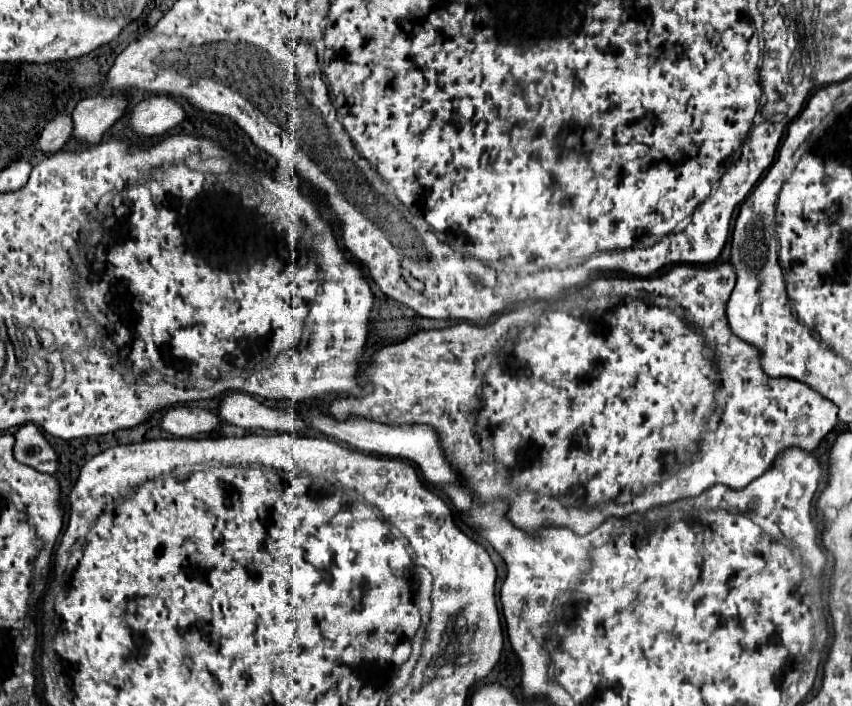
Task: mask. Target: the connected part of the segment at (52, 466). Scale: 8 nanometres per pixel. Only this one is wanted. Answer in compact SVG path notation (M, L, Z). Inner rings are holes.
M25 424L15 434L15 458L39 472L57 472L57 454L35 424Z

